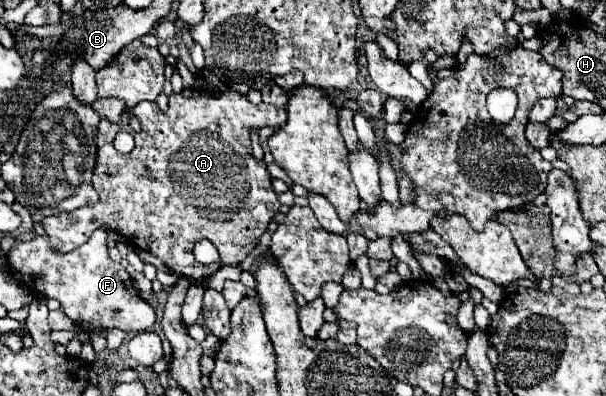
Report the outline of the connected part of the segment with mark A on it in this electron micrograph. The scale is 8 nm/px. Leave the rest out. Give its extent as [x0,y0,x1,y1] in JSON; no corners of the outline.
[42,88,288,278]

